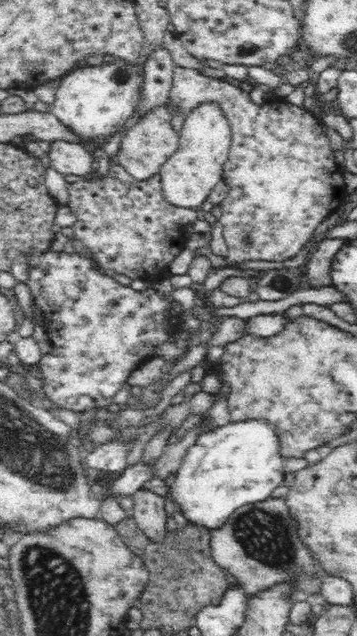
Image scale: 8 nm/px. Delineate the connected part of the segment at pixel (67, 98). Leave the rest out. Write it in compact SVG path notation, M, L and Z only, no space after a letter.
M105 58L99 65L83 65L83 68L63 75L55 92L55 102L50 106L53 107L51 113L78 136L83 147L97 155L101 145L107 143L134 114L141 88L139 62L123 63L123 59Z

